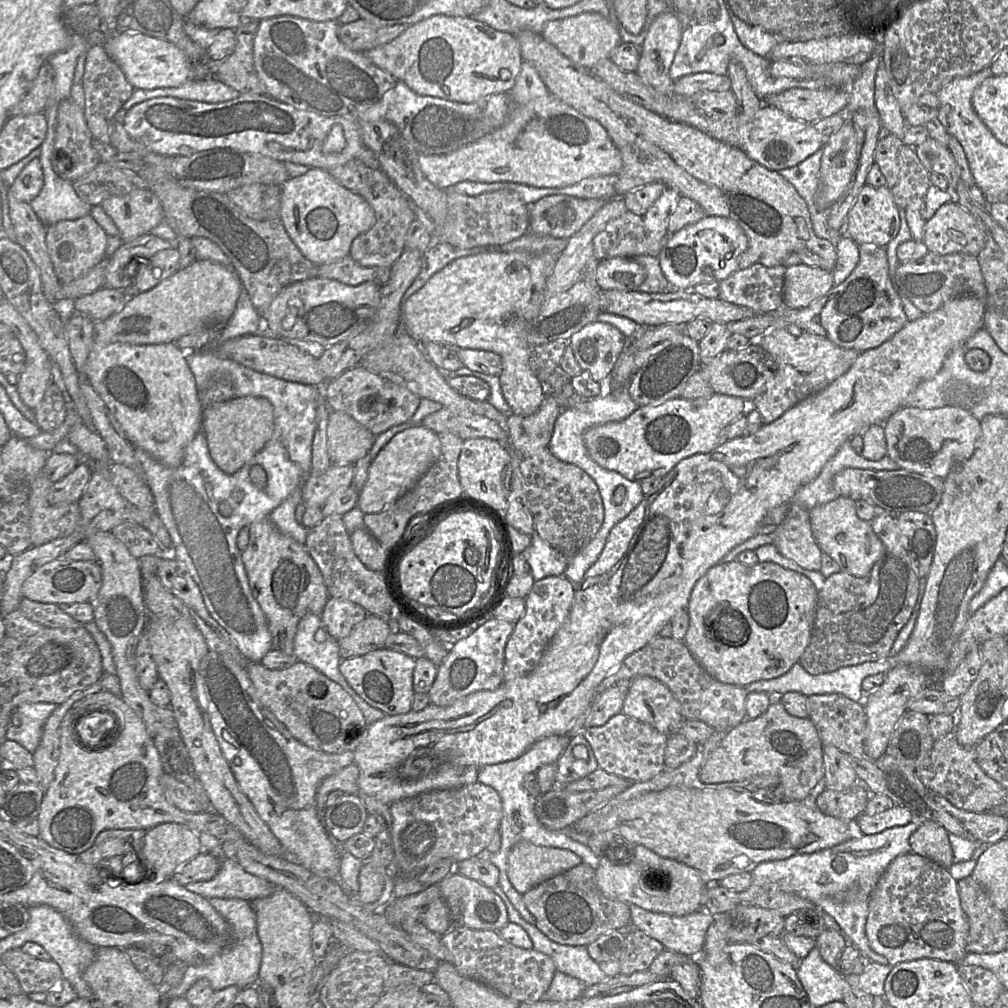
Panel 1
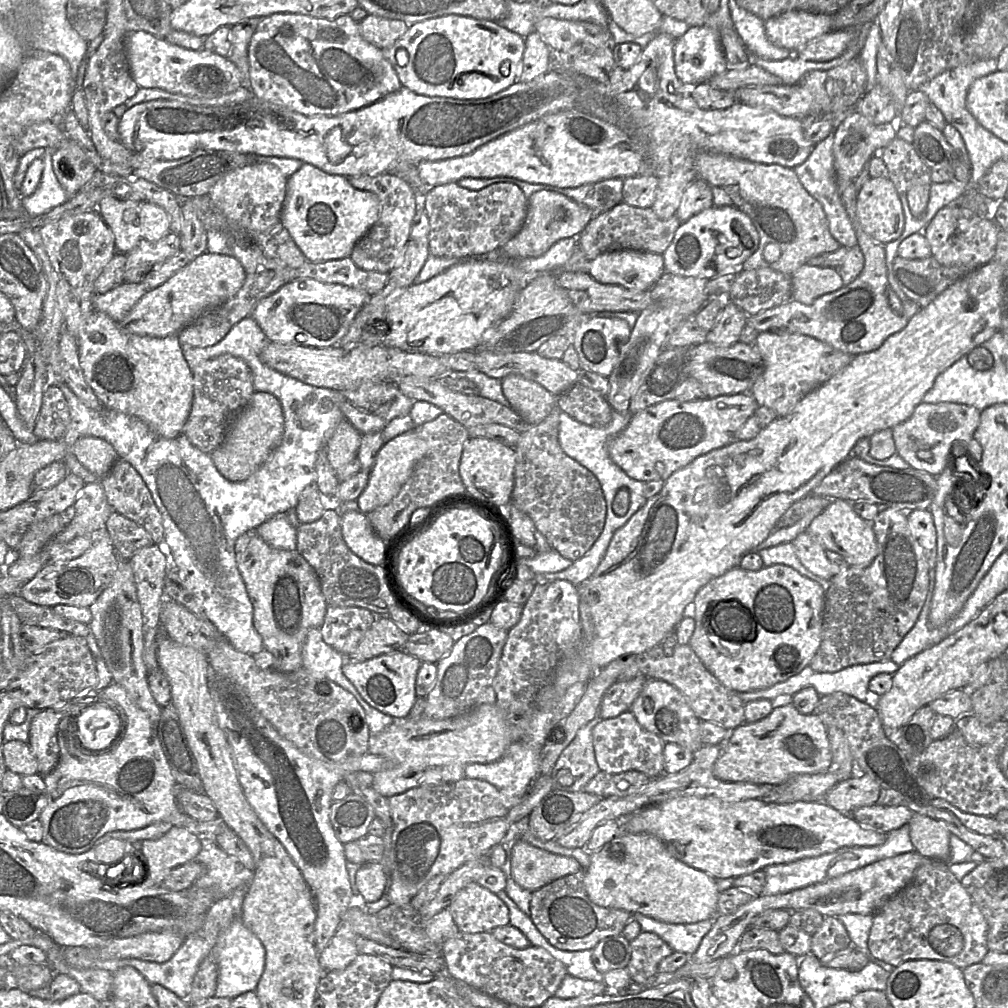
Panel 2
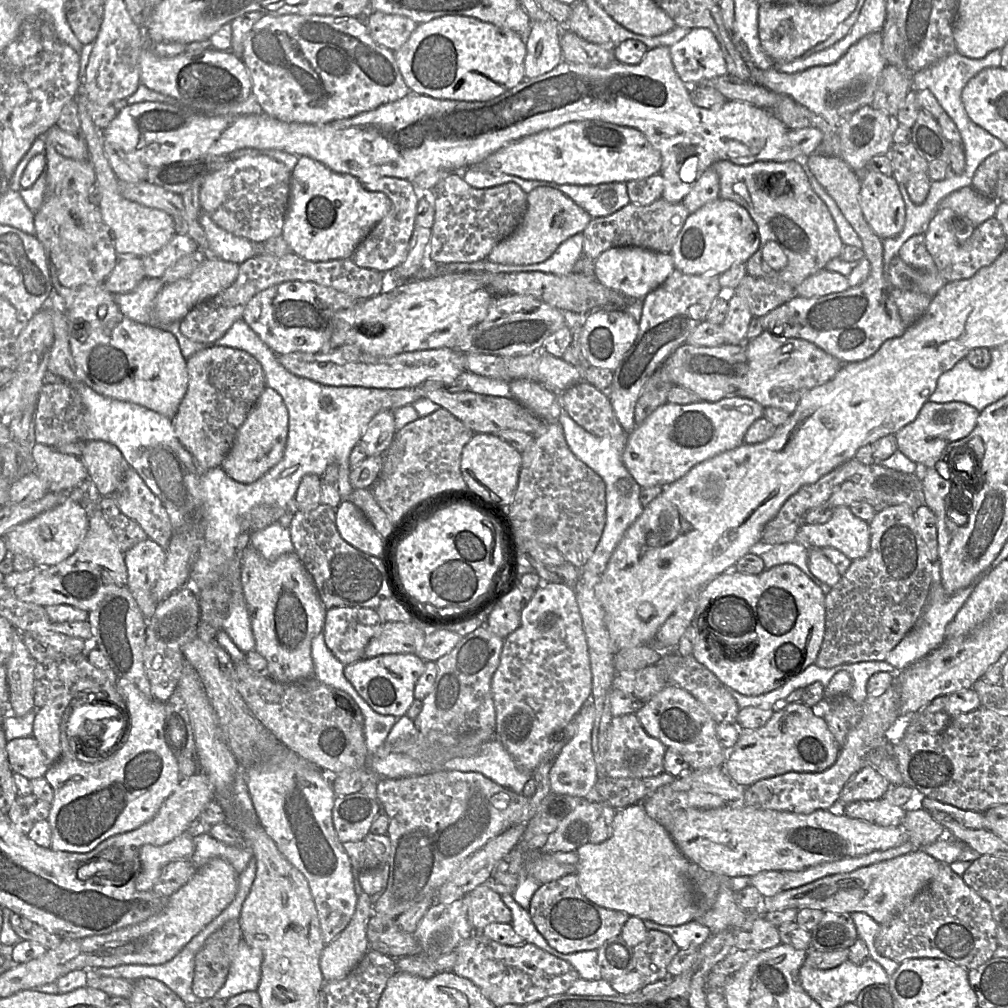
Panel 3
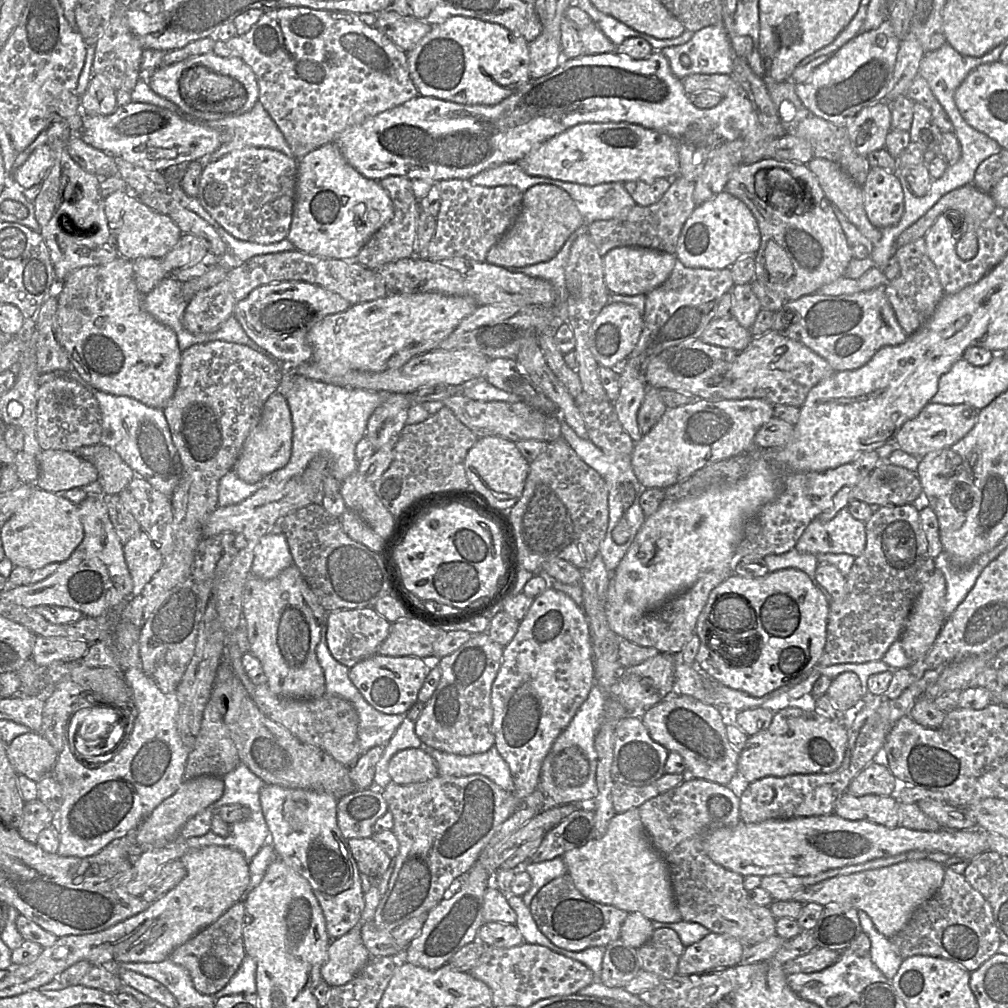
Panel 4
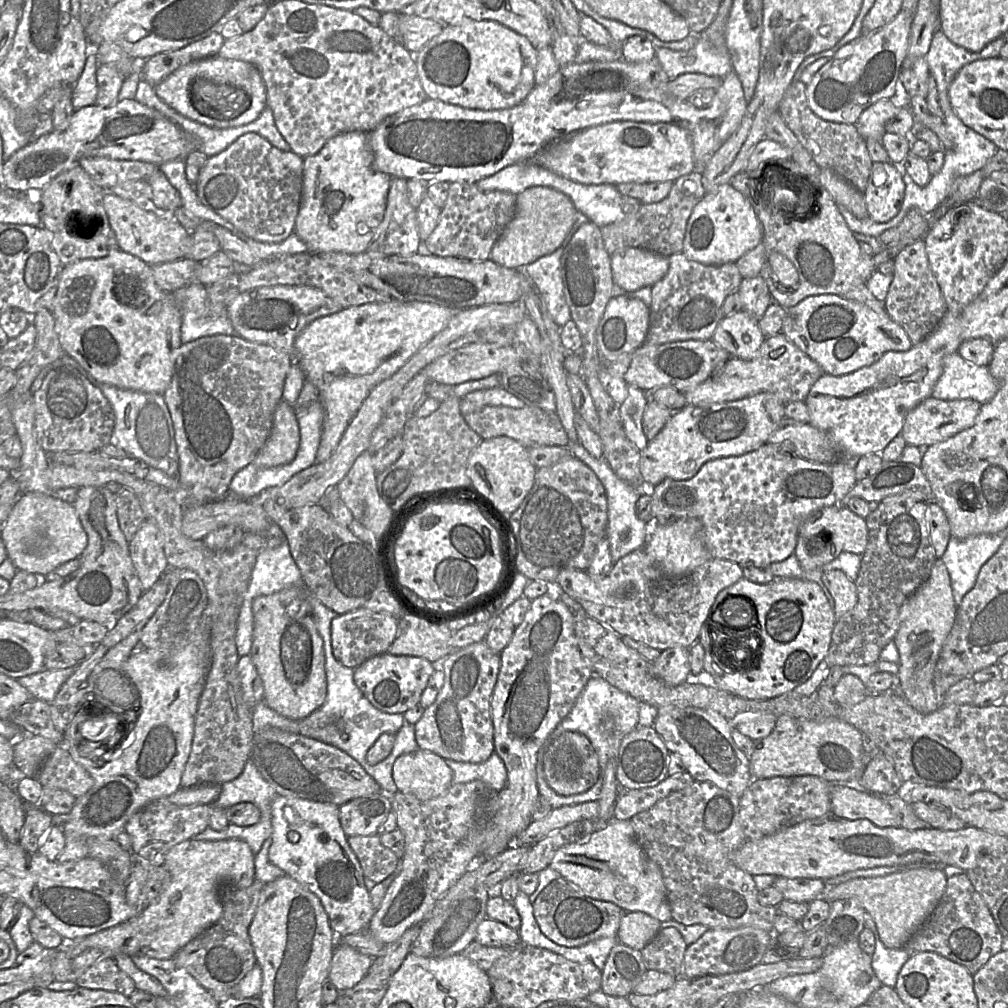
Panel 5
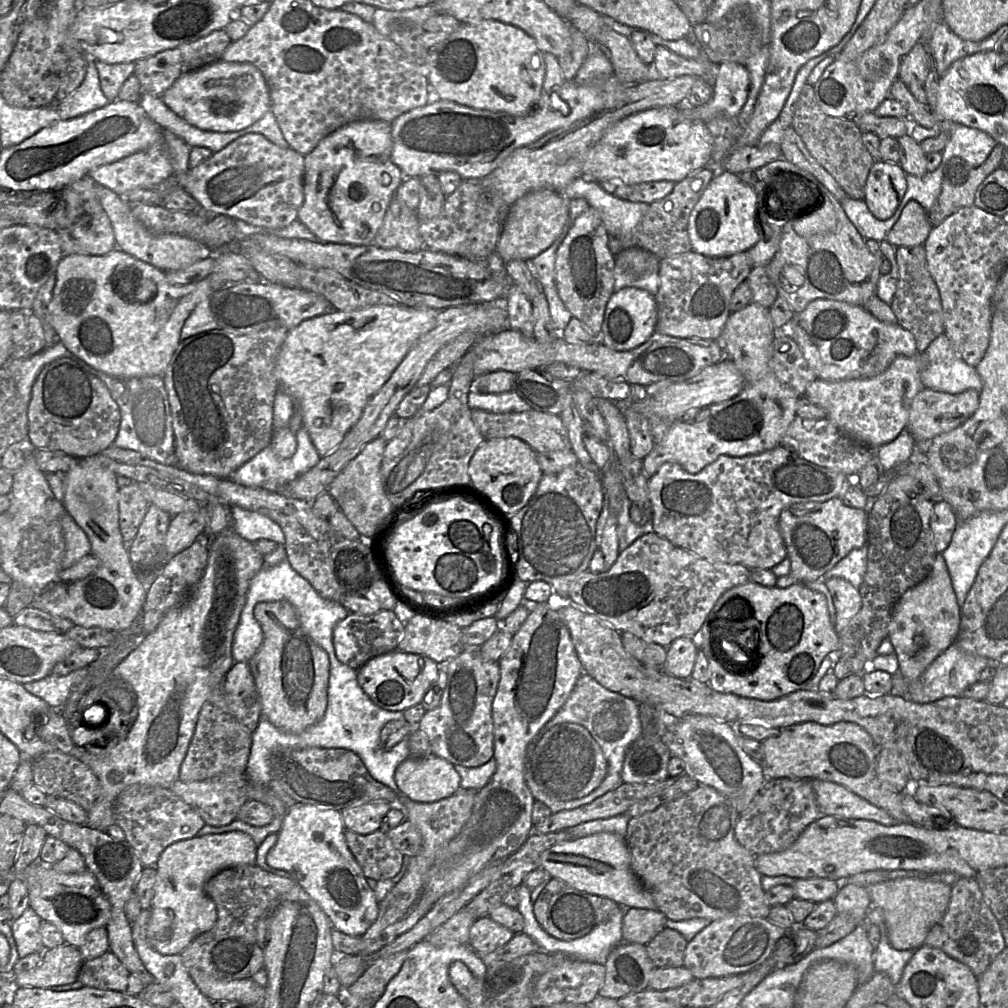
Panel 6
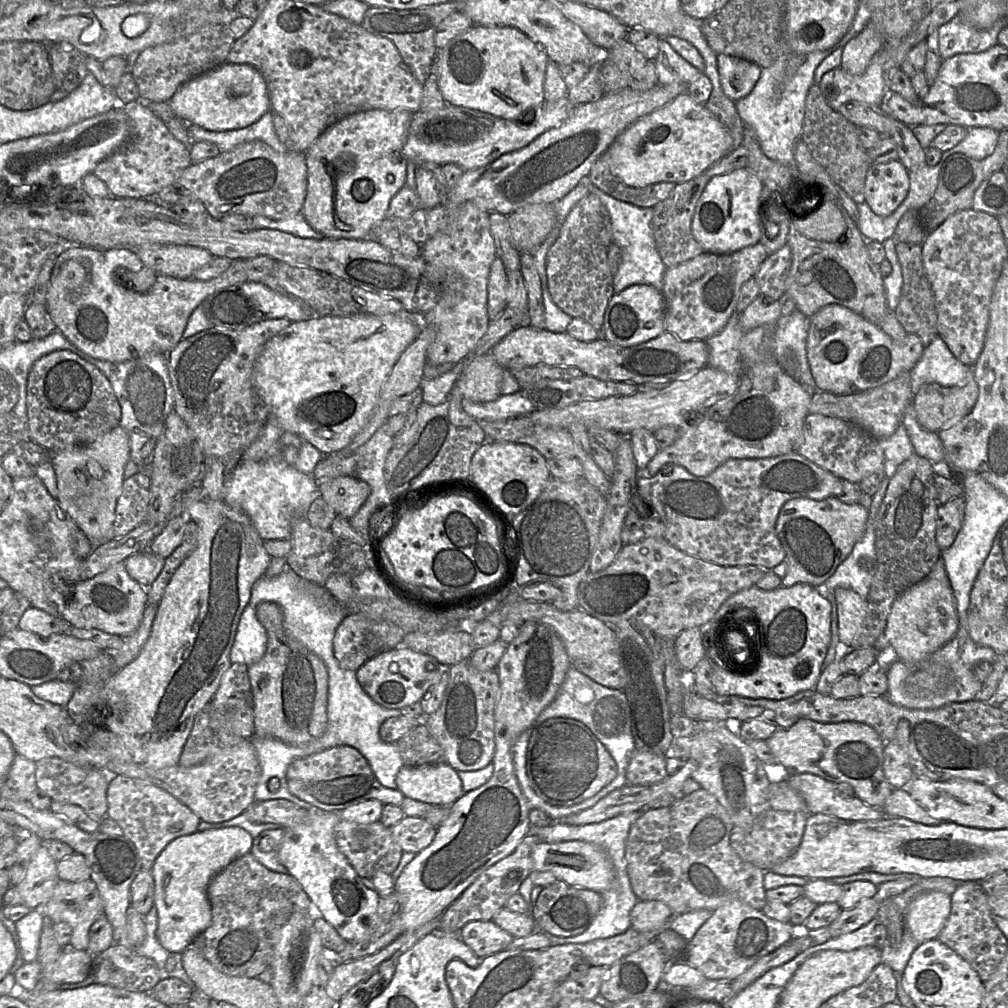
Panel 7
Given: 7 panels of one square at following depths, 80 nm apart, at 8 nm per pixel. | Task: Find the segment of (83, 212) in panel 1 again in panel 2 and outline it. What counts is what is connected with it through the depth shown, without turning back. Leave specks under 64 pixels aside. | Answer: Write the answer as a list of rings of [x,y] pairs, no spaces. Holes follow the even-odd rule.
[[[46,149],[41,157],[44,167],[38,187],[33,194],[22,197],[24,215],[28,218],[42,215],[70,198],[53,172],[52,154],[53,149]]]

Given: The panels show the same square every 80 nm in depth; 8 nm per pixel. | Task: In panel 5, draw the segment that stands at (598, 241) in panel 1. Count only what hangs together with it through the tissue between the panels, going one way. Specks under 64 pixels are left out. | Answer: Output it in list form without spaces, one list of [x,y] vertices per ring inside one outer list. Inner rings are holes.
[[[700,171],[679,177],[673,182],[669,194],[663,200],[642,204],[635,214],[600,228],[606,251],[610,257],[628,247],[647,249],[666,257],[682,253],[688,219],[705,194]]]

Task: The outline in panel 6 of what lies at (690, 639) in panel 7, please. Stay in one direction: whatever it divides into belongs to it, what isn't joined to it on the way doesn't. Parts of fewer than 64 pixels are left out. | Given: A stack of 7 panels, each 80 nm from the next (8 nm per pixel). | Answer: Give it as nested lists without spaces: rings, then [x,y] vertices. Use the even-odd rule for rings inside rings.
[[[679,637],[667,647],[662,669],[676,678],[690,678],[698,651],[698,639]]]

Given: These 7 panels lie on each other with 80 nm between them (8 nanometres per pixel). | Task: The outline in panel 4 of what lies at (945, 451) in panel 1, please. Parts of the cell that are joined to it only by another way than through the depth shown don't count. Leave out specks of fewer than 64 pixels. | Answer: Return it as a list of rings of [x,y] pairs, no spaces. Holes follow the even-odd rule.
[[[929,402],[919,415],[903,424],[896,436],[899,449],[921,458],[948,447],[965,437],[975,426],[979,410],[968,404],[945,405]]]

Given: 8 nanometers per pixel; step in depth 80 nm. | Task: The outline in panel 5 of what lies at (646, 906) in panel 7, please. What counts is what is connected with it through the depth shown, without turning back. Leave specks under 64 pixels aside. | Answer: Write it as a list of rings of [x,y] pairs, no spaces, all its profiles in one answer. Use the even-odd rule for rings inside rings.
[[[625,912],[617,933],[618,942],[641,951],[659,932],[661,922],[644,912]]]

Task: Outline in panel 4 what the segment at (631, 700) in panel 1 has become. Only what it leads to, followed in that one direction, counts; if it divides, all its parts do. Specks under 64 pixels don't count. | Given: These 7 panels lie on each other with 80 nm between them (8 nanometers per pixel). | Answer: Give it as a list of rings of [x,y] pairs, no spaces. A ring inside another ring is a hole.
[[[672,693],[641,715],[650,737],[668,752],[682,756],[688,778],[704,779],[723,786],[735,784],[739,753],[731,746],[723,717],[717,707],[687,695]]]

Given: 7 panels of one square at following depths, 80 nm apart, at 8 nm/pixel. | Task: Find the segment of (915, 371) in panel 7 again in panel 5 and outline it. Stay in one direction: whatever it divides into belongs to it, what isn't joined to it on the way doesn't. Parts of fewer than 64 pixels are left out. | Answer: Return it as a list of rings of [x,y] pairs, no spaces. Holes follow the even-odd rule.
[[[957,352],[943,359],[943,372],[932,396],[941,400],[972,399],[981,405],[989,402],[998,391],[998,383],[987,366],[977,366]]]

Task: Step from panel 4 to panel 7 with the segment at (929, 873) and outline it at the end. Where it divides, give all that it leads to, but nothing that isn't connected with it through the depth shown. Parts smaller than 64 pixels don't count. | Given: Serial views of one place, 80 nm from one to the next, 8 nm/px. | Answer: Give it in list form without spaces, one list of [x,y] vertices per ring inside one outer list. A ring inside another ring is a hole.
[[[940,891],[920,894],[905,911],[905,928],[919,942],[937,939],[951,912],[951,896]]]

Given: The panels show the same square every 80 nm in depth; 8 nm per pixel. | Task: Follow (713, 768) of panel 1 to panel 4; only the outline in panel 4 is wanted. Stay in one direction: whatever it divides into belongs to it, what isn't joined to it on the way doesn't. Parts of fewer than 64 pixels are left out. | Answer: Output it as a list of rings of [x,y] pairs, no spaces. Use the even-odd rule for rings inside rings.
[[[786,707],[774,714],[770,726],[748,737],[739,753],[737,780],[750,783],[764,777],[793,774],[827,774],[836,771],[845,756],[848,743],[847,723],[820,715],[815,708]]]

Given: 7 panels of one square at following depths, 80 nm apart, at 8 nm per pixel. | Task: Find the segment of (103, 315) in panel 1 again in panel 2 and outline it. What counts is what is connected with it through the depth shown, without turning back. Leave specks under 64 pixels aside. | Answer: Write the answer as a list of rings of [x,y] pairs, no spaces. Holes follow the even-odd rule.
[[[124,282],[105,293],[96,294],[92,299],[93,310],[104,312],[115,321],[121,321],[147,291],[140,282]]]

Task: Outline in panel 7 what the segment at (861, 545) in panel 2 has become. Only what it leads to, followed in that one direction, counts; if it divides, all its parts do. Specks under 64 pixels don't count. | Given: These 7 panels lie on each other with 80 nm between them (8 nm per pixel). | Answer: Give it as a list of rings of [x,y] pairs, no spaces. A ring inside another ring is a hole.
[[[835,496],[823,500],[795,498],[787,501],[780,509],[775,526],[788,563],[782,587],[823,584],[863,537],[867,520],[868,510],[864,506],[860,503],[845,504]]]

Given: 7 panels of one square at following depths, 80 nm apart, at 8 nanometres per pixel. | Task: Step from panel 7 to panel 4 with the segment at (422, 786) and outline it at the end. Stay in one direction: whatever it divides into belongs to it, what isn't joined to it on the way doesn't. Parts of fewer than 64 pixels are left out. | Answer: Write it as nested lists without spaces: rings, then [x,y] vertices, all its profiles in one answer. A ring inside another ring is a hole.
[[[422,746],[394,754],[388,764],[388,773],[392,781],[400,785],[424,782],[439,774],[433,758]]]

